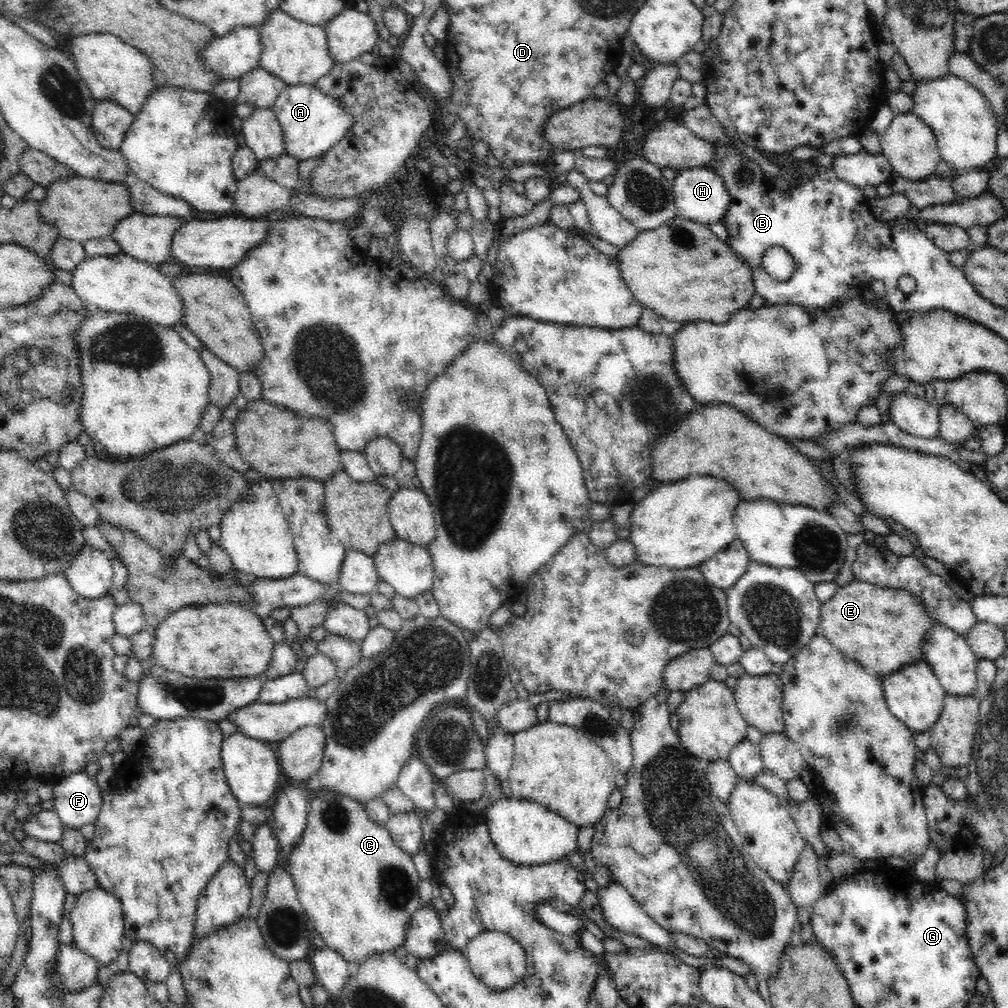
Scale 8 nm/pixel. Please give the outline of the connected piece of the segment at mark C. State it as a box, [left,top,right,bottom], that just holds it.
[284,792,421,966]

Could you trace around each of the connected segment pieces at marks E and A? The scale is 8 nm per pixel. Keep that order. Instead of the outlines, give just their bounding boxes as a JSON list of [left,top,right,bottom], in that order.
[[816,579,940,676],[270,85,355,160]]

